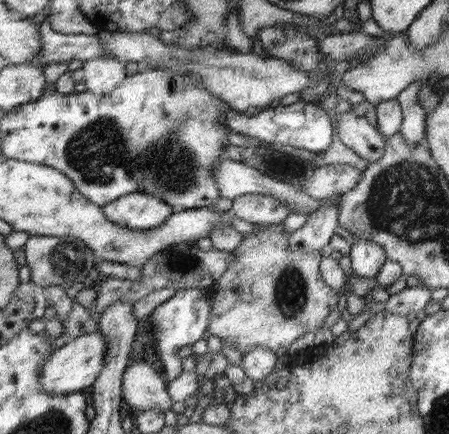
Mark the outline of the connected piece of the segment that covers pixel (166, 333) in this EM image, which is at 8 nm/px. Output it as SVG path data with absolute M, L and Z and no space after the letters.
M179 289L170 300L158 305L147 317L150 327L146 327L146 330L148 334L154 335L158 358L164 364L164 372L166 372L168 380L172 380L182 373L184 353L194 342L198 342L204 336L211 313L210 301L205 290Z

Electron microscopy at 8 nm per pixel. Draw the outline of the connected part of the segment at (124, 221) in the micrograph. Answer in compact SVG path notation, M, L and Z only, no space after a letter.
M135 192L112 200L103 206L103 213L119 226L136 231L152 231L162 227L174 211L172 205L160 197Z

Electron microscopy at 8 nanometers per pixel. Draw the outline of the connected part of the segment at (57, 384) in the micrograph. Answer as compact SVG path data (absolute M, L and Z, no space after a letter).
M97 329L76 337L54 351L53 356L47 361L40 372L40 387L50 395L65 395L70 392L83 391L90 388L96 378L105 368L107 362L107 344L104 335Z

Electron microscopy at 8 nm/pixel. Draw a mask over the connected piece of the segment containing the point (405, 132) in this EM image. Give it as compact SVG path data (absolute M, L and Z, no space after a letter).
M422 80L412 82L408 88L396 98L399 100L403 111L403 124L400 127L400 134L408 142L408 146L418 146L422 140L425 140L425 116L424 109L418 103L418 92L422 86Z

